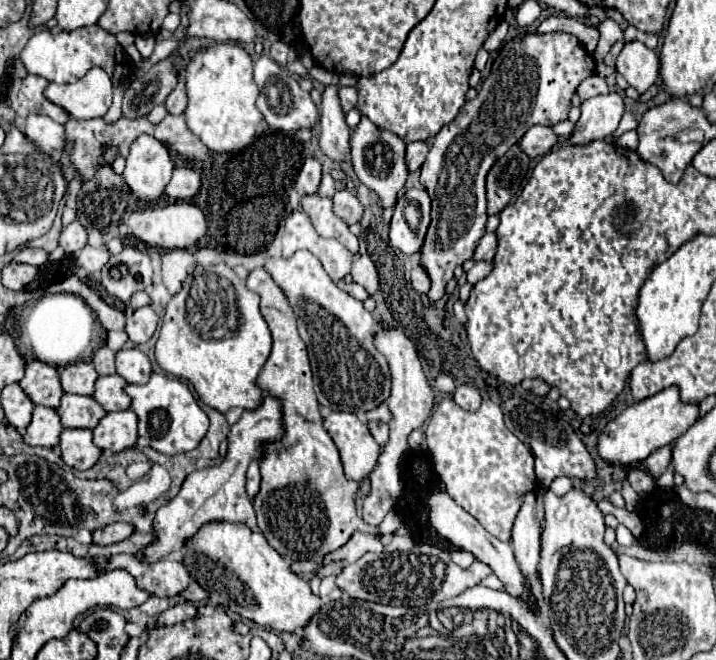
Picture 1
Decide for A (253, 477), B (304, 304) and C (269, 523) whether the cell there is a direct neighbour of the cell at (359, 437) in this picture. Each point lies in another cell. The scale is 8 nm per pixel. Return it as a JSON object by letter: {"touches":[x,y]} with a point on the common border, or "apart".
{"A":"apart","B":{"touches":[351,412]},"C":{"touches":[338,453]}}

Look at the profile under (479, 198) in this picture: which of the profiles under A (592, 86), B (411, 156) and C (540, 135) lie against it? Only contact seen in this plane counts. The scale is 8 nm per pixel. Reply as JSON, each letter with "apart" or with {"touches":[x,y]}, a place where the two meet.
{"A":{"touches":[582,80]},"B":{"touches":[425,157]},"C":{"touches":[531,127]}}

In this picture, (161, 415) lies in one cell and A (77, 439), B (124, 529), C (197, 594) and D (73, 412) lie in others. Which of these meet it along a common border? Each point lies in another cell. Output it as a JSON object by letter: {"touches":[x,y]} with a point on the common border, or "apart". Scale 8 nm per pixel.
{"A":"apart","B":"apart","C":"apart","D":"apart"}

